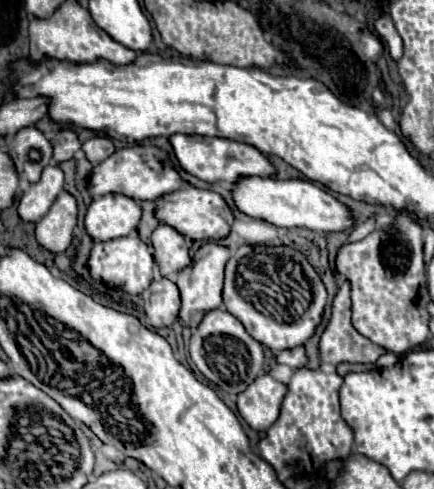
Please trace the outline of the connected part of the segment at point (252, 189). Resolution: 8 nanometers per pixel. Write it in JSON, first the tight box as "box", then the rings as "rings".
{"box":[234,178,356,232],"rings":[[[240,178],[234,188],[236,206],[250,218],[266,220],[274,226],[294,228],[302,226],[314,232],[344,232],[356,222],[352,210],[326,190],[314,186],[308,180],[274,180],[274,178]]]}

